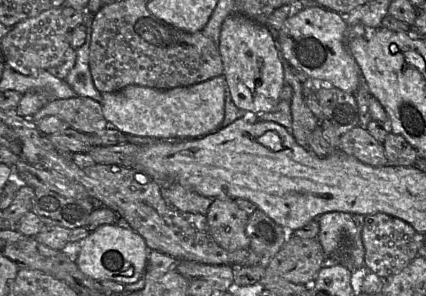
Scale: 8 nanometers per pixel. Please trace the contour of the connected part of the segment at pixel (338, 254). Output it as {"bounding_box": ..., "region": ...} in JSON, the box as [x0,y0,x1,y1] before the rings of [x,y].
{"bounding_box":[317,212,365,270],"region":[[[328,212],[320,215],[317,240],[325,254],[351,270],[363,270],[365,250],[362,229],[365,216],[348,212]]]}

